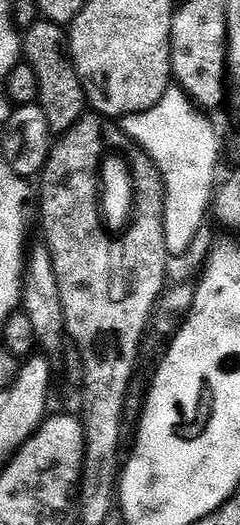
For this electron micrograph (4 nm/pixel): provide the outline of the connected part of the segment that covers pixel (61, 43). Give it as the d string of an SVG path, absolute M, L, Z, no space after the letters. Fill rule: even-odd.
M39 19L30 29L24 30L23 57L37 76L39 104L47 117L49 128L54 134L62 135L87 113L85 88L69 55L66 30L53 21Z

